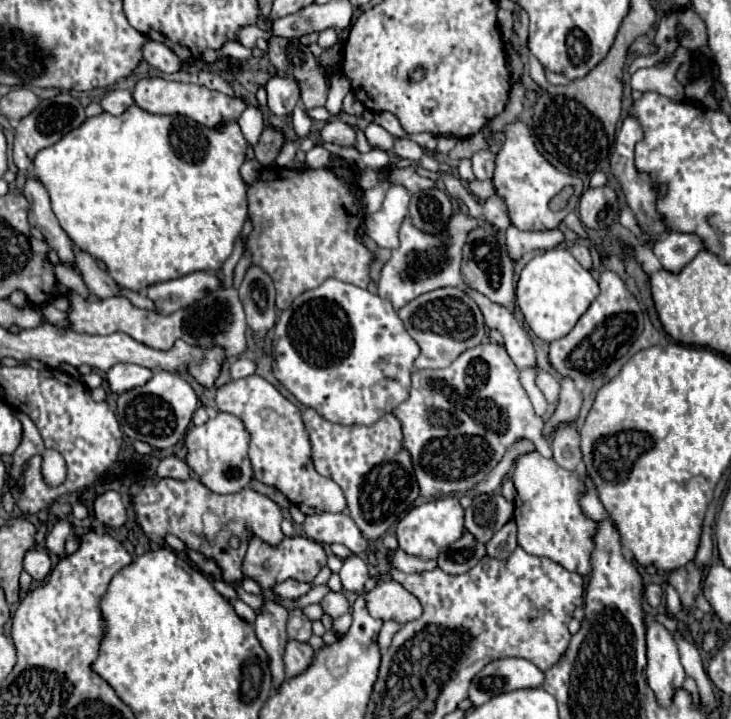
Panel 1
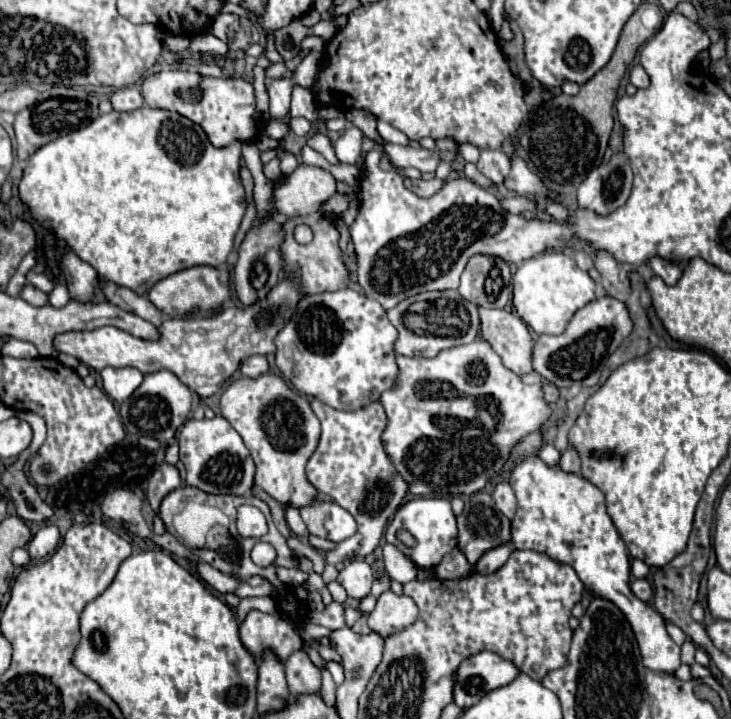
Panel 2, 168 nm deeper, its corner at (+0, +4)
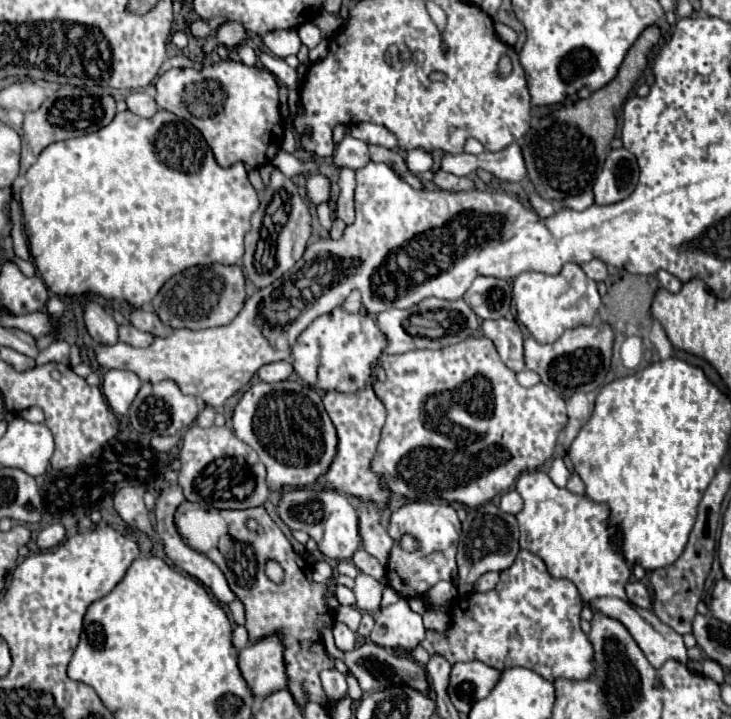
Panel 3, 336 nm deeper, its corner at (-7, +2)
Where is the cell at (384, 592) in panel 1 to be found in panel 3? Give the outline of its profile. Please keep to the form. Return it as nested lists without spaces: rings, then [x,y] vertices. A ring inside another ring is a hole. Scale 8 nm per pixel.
[[[406,599],[384,607],[370,633],[370,641],[386,649],[416,649],[424,639],[422,617],[408,607]]]

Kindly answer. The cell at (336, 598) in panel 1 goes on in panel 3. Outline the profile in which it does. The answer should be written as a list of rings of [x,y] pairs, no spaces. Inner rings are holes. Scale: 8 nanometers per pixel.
[[[334,623],[332,633],[340,651],[352,651],[356,647],[356,633],[352,633],[344,623]]]

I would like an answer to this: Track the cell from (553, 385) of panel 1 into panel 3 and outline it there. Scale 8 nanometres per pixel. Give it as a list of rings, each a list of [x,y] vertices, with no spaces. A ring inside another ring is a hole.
[[[524,369],[524,371],[516,373],[516,377],[518,377],[518,383],[524,385],[524,387],[532,387],[532,385],[536,385],[540,381],[540,377],[530,369]]]

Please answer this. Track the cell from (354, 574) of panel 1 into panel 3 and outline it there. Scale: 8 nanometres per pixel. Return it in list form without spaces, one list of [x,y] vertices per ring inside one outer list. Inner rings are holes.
[[[358,573],[356,585],[354,585],[354,595],[356,595],[356,607],[366,613],[376,613],[380,609],[382,601],[382,591],[384,585],[376,579],[372,579],[366,573]]]

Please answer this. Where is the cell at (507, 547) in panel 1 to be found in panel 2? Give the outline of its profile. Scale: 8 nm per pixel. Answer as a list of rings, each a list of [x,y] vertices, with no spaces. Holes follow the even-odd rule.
[[[507,541],[507,543],[503,543],[503,545],[495,547],[495,549],[489,549],[489,551],[475,563],[475,571],[477,571],[477,573],[491,573],[491,571],[499,569],[499,567],[507,561],[509,555],[511,555],[511,543]]]

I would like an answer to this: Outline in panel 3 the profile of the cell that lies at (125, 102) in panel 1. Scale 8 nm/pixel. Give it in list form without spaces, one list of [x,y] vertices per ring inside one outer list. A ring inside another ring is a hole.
[[[134,91],[126,97],[126,103],[128,103],[128,109],[138,115],[138,117],[144,117],[144,119],[150,119],[156,111],[158,111],[158,105],[156,101],[144,93],[144,91]]]

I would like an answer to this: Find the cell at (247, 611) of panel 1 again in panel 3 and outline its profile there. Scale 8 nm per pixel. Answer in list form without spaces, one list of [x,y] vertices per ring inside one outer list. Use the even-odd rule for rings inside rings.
[[[272,635],[246,645],[238,653],[238,667],[254,697],[264,699],[274,691],[286,689],[288,679],[284,673],[282,651],[284,647],[280,643],[280,635]]]

